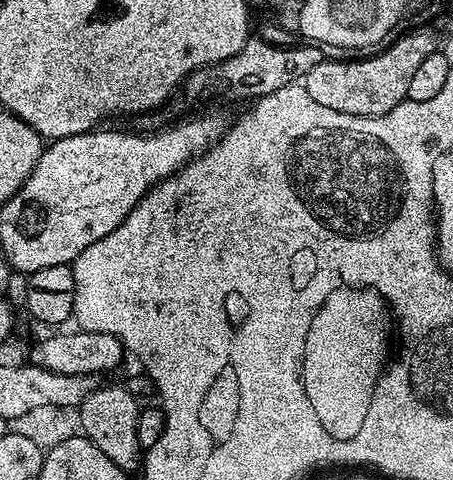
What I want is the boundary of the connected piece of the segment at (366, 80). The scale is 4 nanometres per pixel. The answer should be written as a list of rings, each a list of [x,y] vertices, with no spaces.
[[[410,31],[400,34],[390,45],[367,58],[328,58],[321,61],[303,76],[301,86],[313,101],[317,101],[317,105],[337,109],[337,113],[387,116],[407,98],[413,72],[425,62],[425,57],[437,50],[437,43],[429,32]]]

